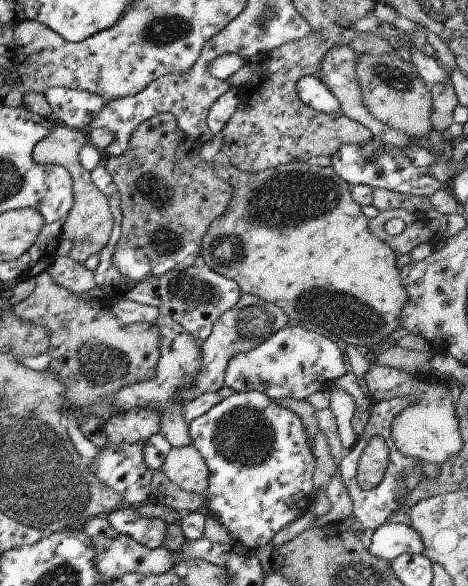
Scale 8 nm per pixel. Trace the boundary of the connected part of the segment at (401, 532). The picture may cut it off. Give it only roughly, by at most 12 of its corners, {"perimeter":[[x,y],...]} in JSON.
{"perimeter":[[387,522],[374,530],[369,548],[389,562],[421,555],[412,526]]}

